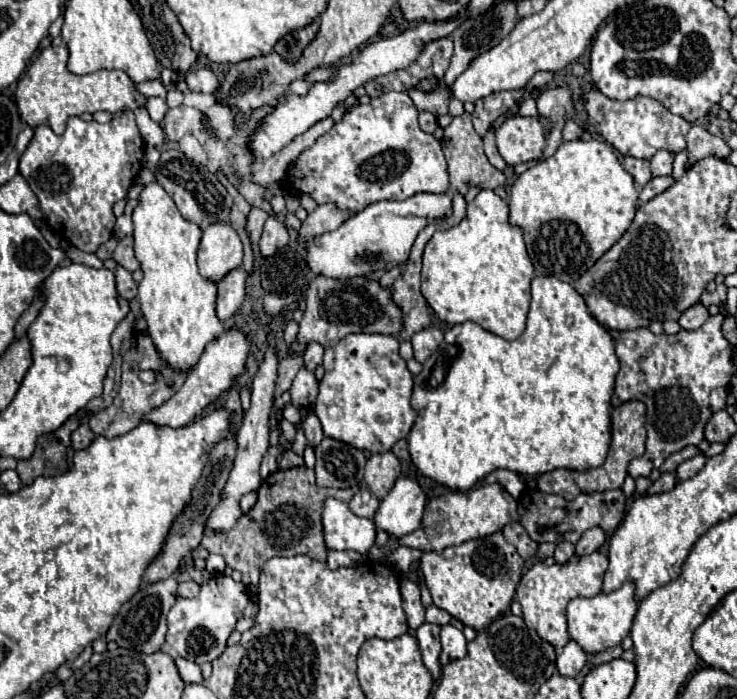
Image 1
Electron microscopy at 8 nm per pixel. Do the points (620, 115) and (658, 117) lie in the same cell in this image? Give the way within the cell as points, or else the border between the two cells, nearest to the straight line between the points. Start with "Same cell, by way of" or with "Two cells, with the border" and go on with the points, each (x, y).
Same cell, by way of (639, 122)

